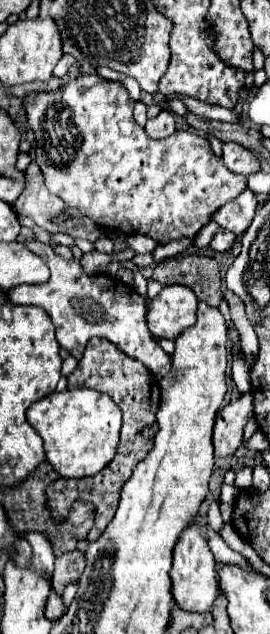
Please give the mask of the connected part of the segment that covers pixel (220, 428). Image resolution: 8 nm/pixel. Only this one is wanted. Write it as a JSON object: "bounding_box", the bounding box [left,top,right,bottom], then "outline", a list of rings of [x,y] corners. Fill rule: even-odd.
{"bounding_box":[213,393,253,457],"outline":[[[245,393],[241,399],[233,399],[217,413],[213,429],[215,457],[227,457],[237,451],[243,441],[243,427],[253,415],[253,397]]]}

